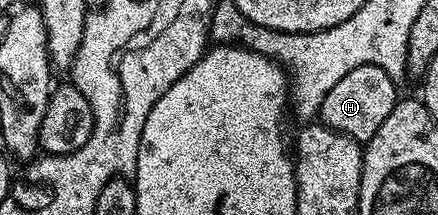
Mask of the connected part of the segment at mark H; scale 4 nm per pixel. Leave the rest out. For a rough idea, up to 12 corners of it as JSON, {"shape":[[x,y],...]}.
{"shape":[[378,66],[350,70],[322,98],[327,128],[366,142],[398,99]]}

